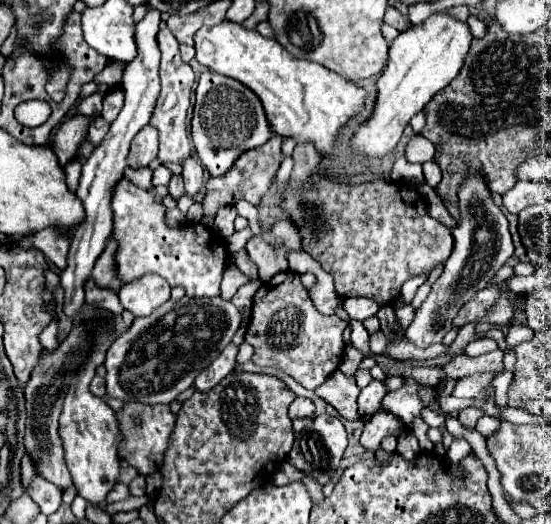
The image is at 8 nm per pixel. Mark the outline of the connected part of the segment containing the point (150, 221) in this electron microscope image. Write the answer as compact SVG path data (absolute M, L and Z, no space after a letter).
M126 179L120 181L114 189L114 231L112 237L118 237L118 271L122 273L122 283L124 281L134 281L146 273L158 273L164 277L172 287L184 287L188 297L216 297L220 295L220 281L224 273L224 263L226 263L226 245L224 239L214 229L206 229L200 223L192 227L182 227L182 229L170 229L164 223L164 213L166 209L156 203L156 195L152 191L140 189Z

